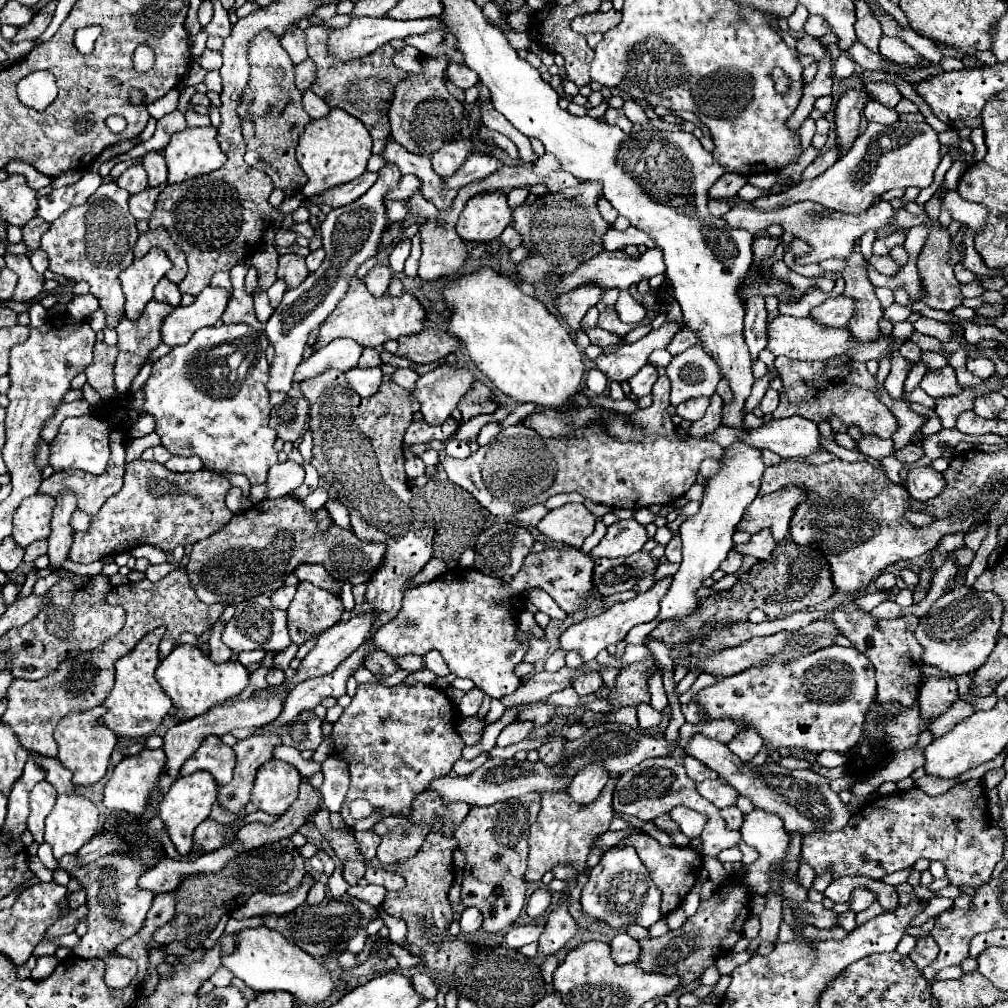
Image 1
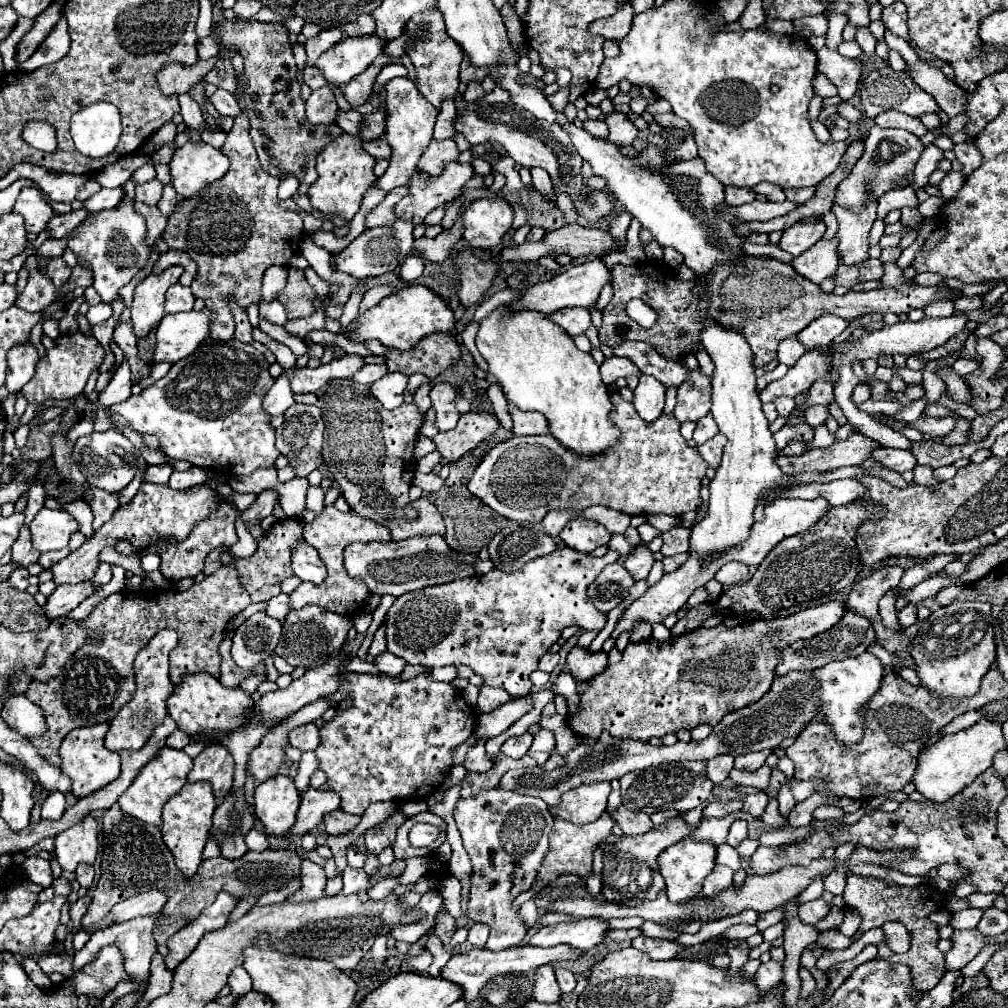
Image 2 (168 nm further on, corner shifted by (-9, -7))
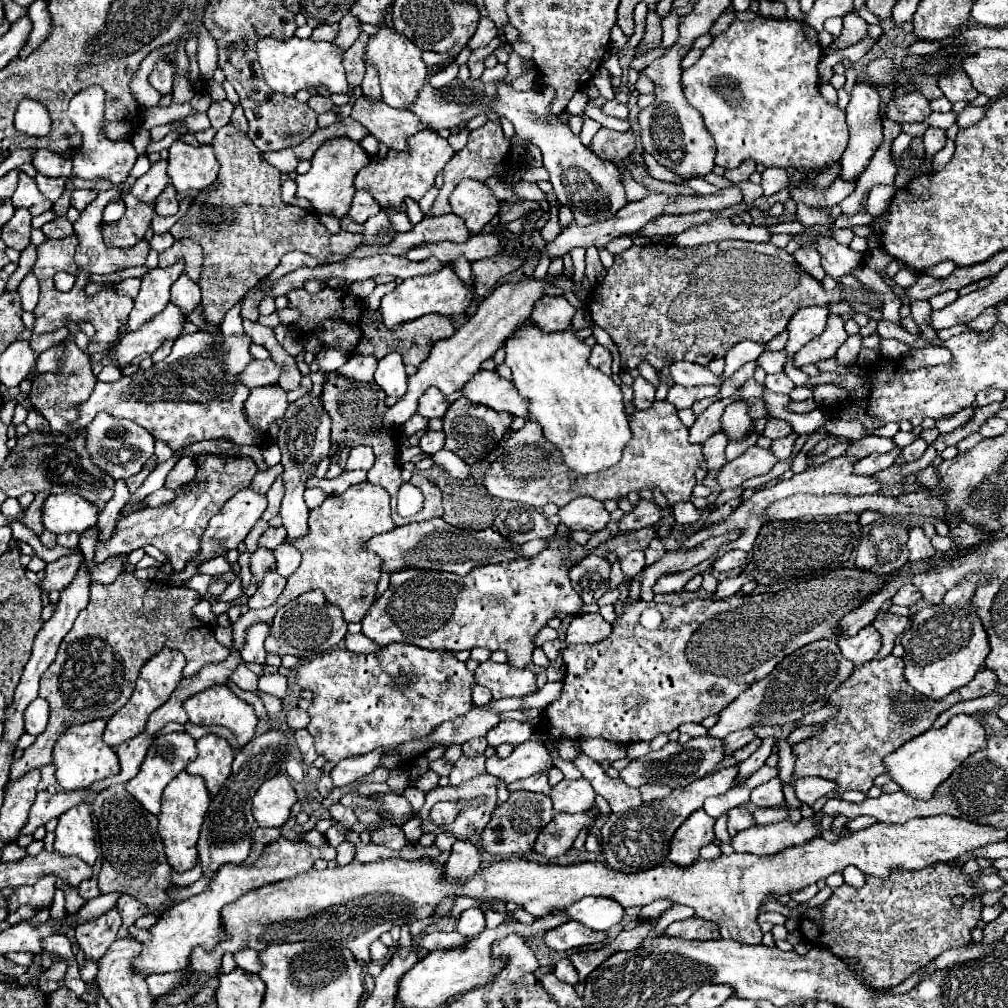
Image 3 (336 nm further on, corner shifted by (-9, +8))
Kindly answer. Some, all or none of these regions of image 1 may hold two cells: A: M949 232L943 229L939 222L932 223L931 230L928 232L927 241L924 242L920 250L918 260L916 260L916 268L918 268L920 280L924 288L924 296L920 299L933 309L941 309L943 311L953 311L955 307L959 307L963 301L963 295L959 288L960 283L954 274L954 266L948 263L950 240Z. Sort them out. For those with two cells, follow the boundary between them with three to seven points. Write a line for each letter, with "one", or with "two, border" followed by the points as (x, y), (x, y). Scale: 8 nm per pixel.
A: one

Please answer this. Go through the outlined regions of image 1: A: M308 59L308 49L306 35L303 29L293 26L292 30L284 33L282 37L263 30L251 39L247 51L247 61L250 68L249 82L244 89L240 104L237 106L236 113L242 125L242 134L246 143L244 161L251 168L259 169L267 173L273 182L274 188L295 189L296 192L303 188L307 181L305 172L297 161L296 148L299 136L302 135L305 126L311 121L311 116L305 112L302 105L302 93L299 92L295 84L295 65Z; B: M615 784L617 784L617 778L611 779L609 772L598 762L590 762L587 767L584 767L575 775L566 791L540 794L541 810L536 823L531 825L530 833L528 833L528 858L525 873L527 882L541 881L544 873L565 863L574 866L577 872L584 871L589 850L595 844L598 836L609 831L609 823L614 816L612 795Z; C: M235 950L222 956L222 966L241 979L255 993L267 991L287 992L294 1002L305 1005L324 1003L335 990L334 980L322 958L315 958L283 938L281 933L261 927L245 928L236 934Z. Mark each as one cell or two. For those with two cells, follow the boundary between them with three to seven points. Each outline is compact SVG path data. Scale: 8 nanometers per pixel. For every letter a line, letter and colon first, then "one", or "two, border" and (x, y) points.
A: two, border (280, 37), (280, 45), (294, 65)
B: two, border (609, 777), (599, 794), (590, 803), (578, 804), (568, 796), (566, 791)
C: one

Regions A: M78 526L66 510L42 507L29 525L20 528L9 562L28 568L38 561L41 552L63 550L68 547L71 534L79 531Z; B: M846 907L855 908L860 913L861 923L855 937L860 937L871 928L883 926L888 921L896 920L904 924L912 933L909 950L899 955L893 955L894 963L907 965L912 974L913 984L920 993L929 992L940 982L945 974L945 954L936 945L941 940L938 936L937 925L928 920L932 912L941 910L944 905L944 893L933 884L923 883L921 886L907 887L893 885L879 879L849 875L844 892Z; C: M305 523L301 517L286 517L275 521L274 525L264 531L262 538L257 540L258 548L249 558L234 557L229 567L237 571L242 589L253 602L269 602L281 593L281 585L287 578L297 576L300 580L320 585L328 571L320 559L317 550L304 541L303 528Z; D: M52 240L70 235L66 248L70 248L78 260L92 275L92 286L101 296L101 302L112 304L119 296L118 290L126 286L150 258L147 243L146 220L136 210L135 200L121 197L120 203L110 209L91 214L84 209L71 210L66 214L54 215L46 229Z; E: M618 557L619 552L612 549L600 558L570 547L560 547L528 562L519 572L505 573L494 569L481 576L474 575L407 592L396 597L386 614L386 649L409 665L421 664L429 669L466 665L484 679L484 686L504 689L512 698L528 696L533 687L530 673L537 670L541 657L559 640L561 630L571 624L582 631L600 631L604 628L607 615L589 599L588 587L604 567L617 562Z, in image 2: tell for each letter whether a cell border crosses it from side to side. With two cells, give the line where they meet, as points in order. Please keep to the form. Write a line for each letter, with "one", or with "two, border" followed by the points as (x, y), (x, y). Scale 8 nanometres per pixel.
A: two, border (28, 525), (31, 544), (40, 552)
B: one
C: two, border (303, 541), (292, 550), (291, 554), (290, 565), (291, 570), (295, 574)
D: two, border (88, 212), (87, 216), (68, 234)
E: one

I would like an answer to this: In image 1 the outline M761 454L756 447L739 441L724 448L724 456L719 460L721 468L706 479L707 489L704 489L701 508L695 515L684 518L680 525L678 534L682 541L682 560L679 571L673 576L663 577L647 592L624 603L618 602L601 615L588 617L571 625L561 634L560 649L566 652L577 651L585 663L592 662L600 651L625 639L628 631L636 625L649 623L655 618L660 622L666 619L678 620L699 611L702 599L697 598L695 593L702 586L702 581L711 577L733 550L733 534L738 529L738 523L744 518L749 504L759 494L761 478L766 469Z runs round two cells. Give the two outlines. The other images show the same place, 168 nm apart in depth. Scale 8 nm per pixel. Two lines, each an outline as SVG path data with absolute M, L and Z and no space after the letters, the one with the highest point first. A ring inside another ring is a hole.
M739 441L724 448L724 456L719 460L721 468L706 479L707 489L704 489L701 508L695 515L684 518L680 525L678 534L682 541L682 560L679 571L672 576L671 586L660 601L657 616L660 622L666 619L678 620L699 611L702 599L697 598L695 593L702 586L702 581L711 577L733 550L733 534L738 529L738 523L759 494L761 478L766 469L761 454L756 447Z
M667 575L657 581L651 589L637 595L624 603L616 603L608 611L604 611L596 617L588 617L580 623L573 624L561 634L560 649L569 652L577 651L586 662L595 661L600 651L606 650L609 645L619 643L625 639L628 631L636 625L649 623L657 618L660 611L660 601L671 586L672 576Z

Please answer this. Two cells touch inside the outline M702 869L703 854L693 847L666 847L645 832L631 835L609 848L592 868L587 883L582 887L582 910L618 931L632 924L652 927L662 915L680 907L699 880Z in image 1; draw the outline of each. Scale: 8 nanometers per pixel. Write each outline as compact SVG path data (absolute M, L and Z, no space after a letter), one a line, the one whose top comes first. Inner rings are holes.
M641 832L622 839L618 846L630 845L635 847L639 860L643 862L647 872L652 877L653 883L657 885L662 893L661 911L662 915L668 915L678 909L683 903L685 896L699 880L703 868L703 854L693 847L677 847L676 845L663 846L651 835Z
M617 845L609 848L590 873L587 883L582 887L580 902L583 912L593 919L618 931L632 924L649 928L661 919L662 893L639 860L635 847Z

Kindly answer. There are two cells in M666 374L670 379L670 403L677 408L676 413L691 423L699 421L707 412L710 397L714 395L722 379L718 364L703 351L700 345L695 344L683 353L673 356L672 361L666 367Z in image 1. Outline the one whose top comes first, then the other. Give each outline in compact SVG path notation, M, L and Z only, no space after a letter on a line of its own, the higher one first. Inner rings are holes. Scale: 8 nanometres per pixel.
M698 344L673 356L666 374L670 379L673 407L698 397L710 398L722 379L718 364Z
M698 397L697 399L691 399L679 404L676 407L676 413L684 420L687 419L687 421L695 423L696 421L699 421L700 418L704 417L704 414L709 408L709 404L710 398Z

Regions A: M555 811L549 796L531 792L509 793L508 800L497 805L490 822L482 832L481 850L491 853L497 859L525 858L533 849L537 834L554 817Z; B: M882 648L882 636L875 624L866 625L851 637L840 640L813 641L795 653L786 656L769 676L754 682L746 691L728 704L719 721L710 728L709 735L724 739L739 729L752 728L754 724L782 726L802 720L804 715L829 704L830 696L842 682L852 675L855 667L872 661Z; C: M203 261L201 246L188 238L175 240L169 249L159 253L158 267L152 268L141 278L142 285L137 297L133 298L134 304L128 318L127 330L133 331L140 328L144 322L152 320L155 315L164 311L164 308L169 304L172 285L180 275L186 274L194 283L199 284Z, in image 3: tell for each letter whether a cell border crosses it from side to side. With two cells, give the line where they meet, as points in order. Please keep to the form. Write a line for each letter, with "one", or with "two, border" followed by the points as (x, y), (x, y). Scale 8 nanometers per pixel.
A: one
B: two, border (837, 640), (836, 644), (841, 652), (855, 666)
C: two, border (157, 267), (167, 267), (181, 259), (184, 263), (184, 273)

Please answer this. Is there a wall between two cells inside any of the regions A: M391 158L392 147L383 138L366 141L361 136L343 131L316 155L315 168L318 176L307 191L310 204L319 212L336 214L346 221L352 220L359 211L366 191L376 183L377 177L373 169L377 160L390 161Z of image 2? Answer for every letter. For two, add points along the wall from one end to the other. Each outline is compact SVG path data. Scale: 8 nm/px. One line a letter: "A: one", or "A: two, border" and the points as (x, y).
A: two, border (363, 140), (362, 146), (376, 161)

